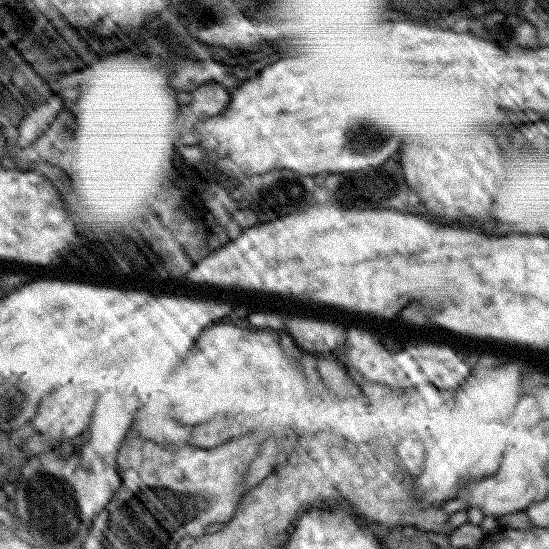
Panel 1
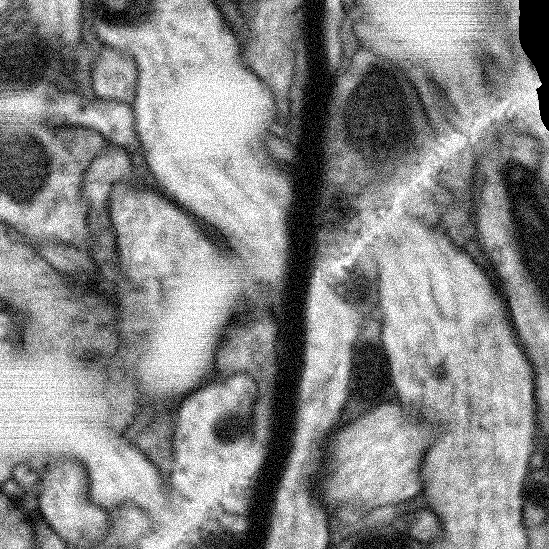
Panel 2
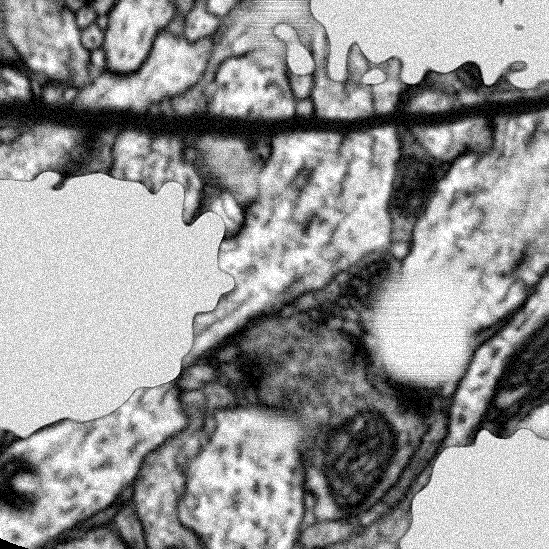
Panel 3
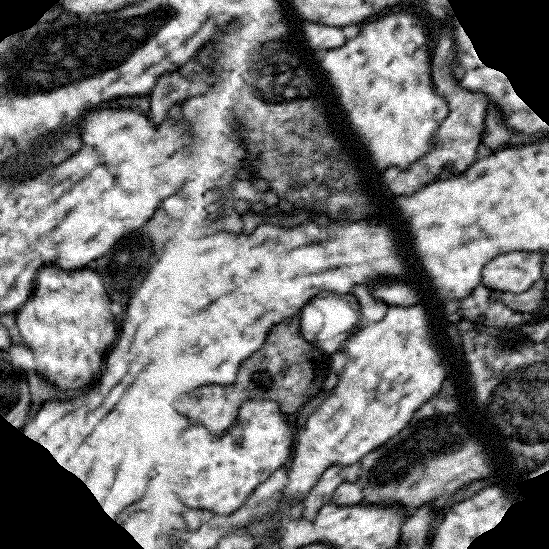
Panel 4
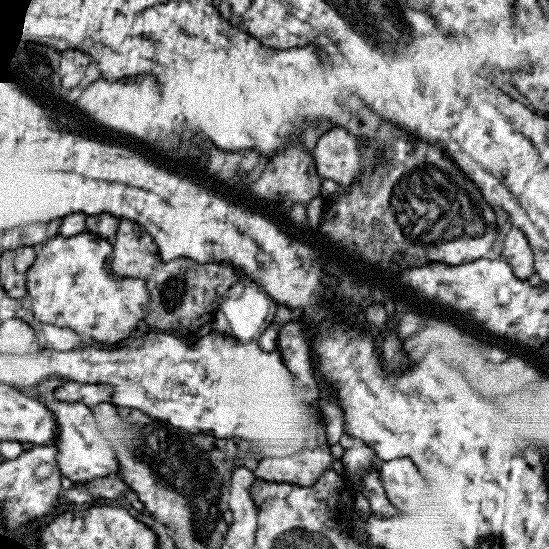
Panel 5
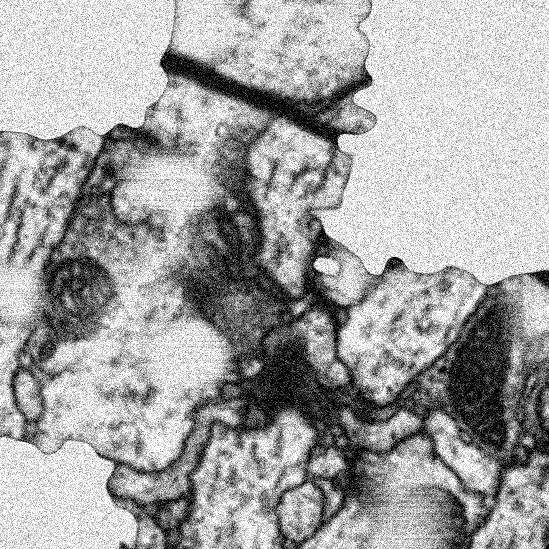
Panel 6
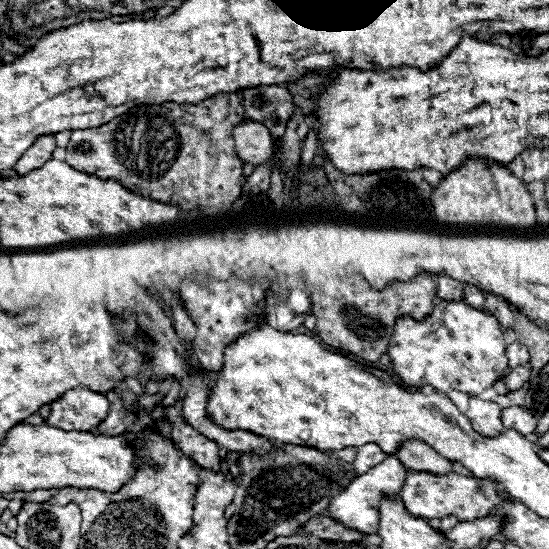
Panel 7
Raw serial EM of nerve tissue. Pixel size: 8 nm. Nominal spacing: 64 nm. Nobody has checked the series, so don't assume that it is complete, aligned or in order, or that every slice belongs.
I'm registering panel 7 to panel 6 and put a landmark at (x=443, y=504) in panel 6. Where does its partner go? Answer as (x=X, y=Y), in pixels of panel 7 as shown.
(x=158, y=533)

